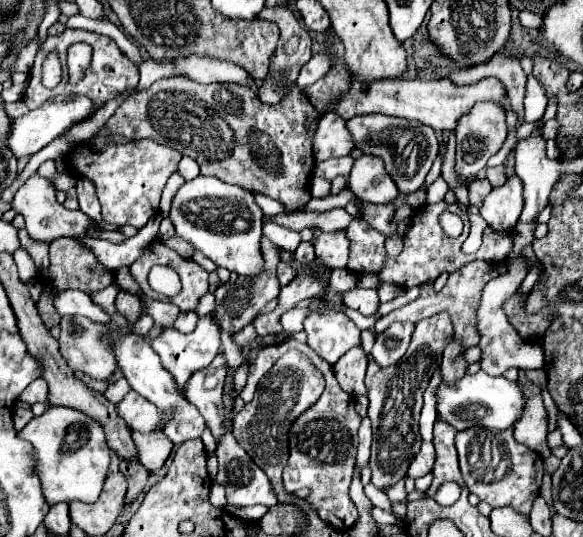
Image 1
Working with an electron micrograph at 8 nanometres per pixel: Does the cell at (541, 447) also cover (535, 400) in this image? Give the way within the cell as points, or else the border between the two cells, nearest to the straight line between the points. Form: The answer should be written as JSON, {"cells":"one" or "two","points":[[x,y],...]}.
{"cells":"one","points":[[532,424]]}

